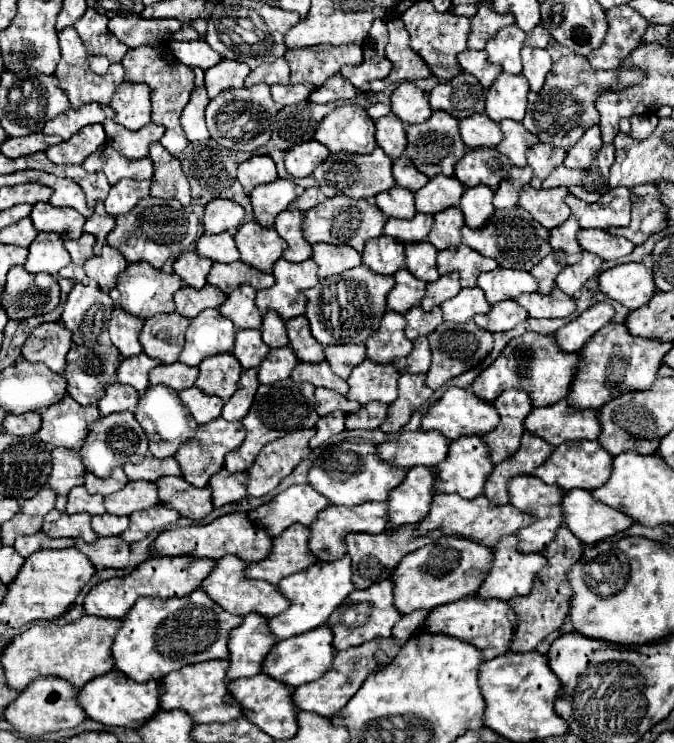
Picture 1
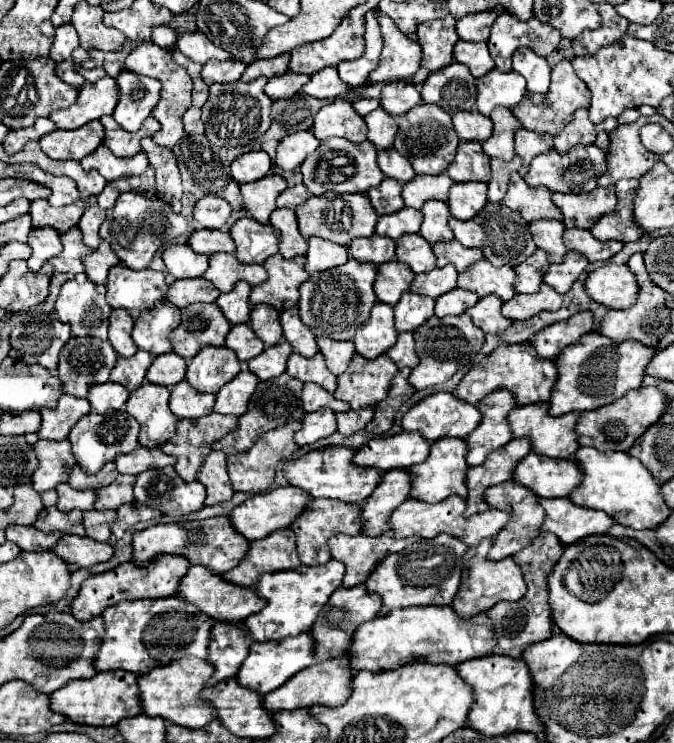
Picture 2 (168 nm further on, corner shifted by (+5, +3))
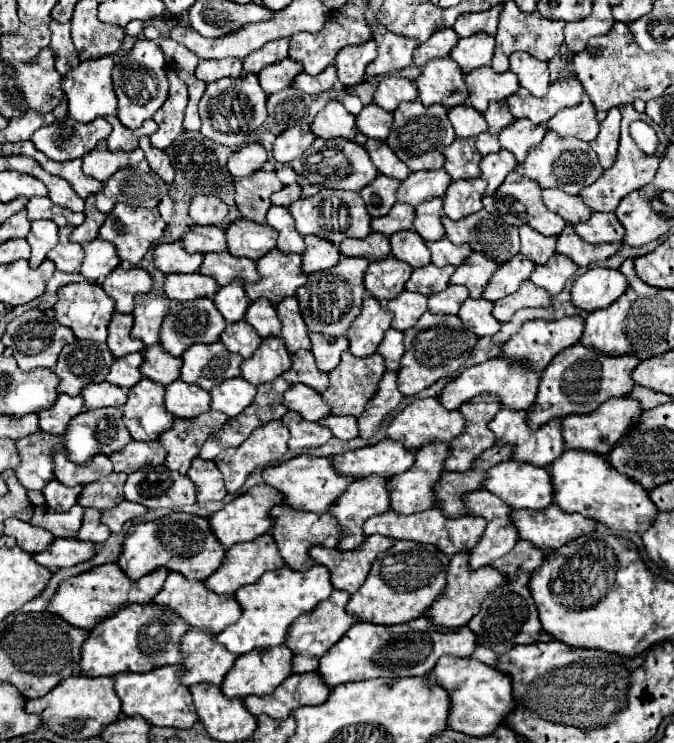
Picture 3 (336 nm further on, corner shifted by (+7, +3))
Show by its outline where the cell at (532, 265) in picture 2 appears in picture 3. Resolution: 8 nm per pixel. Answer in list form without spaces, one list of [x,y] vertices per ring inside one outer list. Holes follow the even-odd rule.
[[[512,257],[508,259],[506,263],[502,263],[496,273],[490,277],[488,285],[484,287],[484,293],[480,295],[482,299],[488,299],[488,301],[498,301],[502,299],[504,295],[510,295],[514,293],[522,281],[526,281],[530,277],[534,269],[534,263],[528,261],[526,257]]]

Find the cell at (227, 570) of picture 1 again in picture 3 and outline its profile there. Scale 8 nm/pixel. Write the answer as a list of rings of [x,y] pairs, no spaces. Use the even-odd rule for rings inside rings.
[[[174,571],[168,573],[168,579],[166,579],[164,587],[160,589],[160,593],[154,597],[154,603],[162,605],[162,607],[170,607],[190,627],[206,631],[206,633],[214,633],[214,635],[220,633],[222,629],[226,629],[228,625],[232,625],[242,613],[240,605],[236,603],[236,599],[232,595],[218,595],[214,591],[208,591],[202,581],[186,579],[180,573],[174,573]]]

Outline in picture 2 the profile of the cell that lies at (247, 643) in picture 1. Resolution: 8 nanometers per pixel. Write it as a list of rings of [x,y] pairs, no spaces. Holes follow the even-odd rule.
[[[218,621],[218,625],[212,627],[212,639],[206,659],[214,667],[214,675],[210,677],[206,687],[236,677],[252,643],[254,641],[246,631],[244,621],[238,621],[238,625],[226,625],[224,621]]]

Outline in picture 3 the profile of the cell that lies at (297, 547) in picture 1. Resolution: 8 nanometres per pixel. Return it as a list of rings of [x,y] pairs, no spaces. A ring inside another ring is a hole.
[[[266,533],[264,537],[256,537],[256,541],[226,549],[222,565],[204,581],[204,585],[218,595],[232,595],[238,587],[254,583],[266,571],[280,569],[282,565],[284,561],[278,555],[278,547],[270,533]]]

